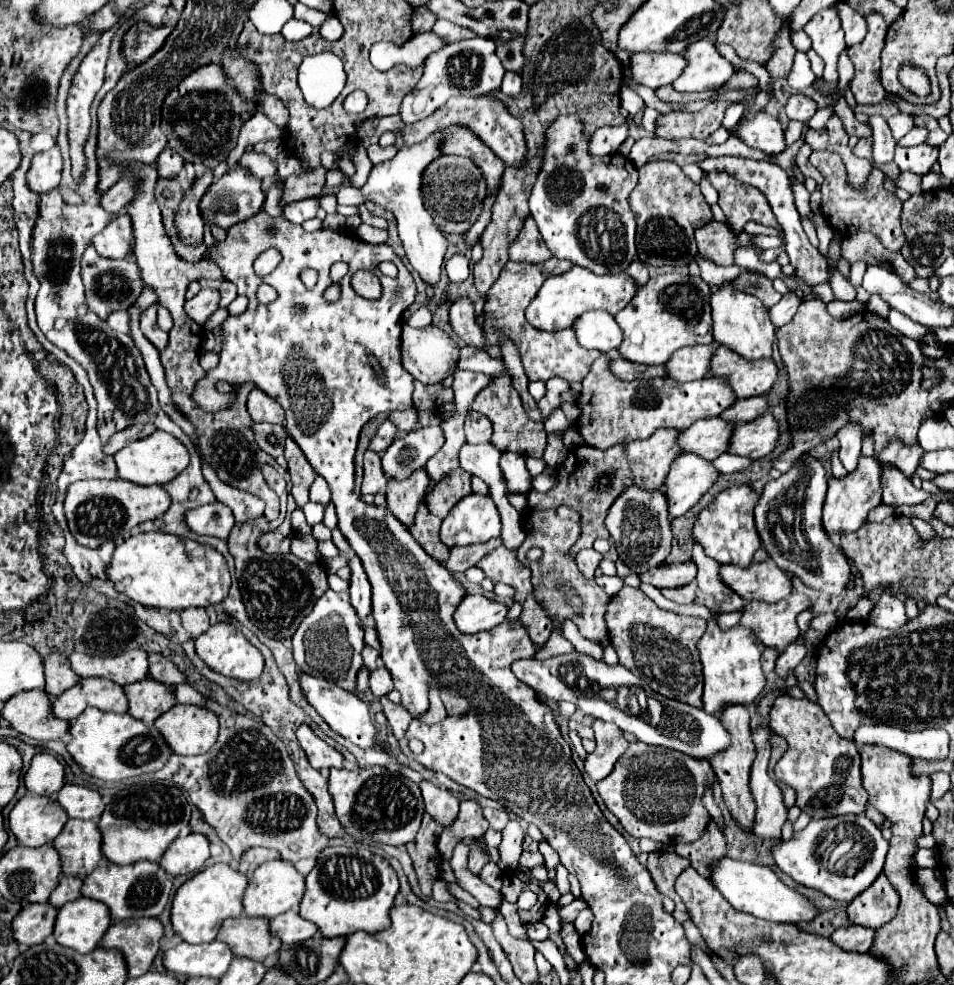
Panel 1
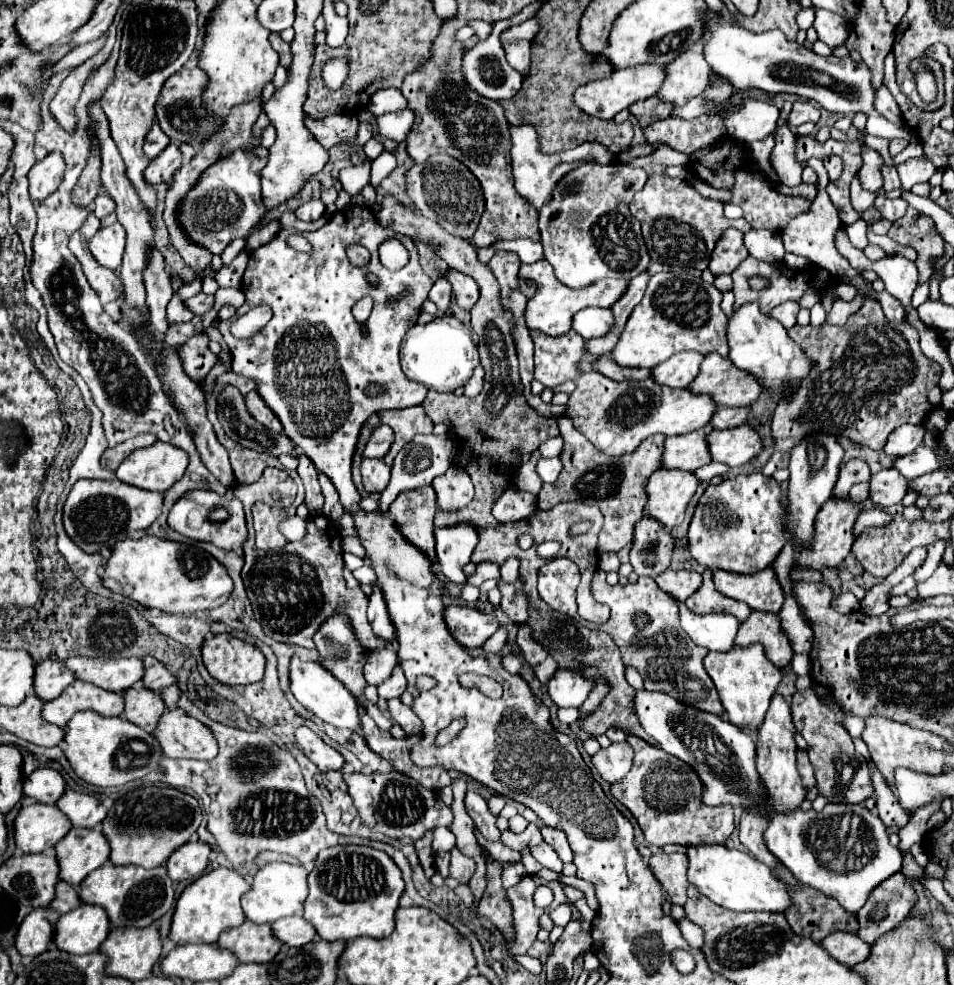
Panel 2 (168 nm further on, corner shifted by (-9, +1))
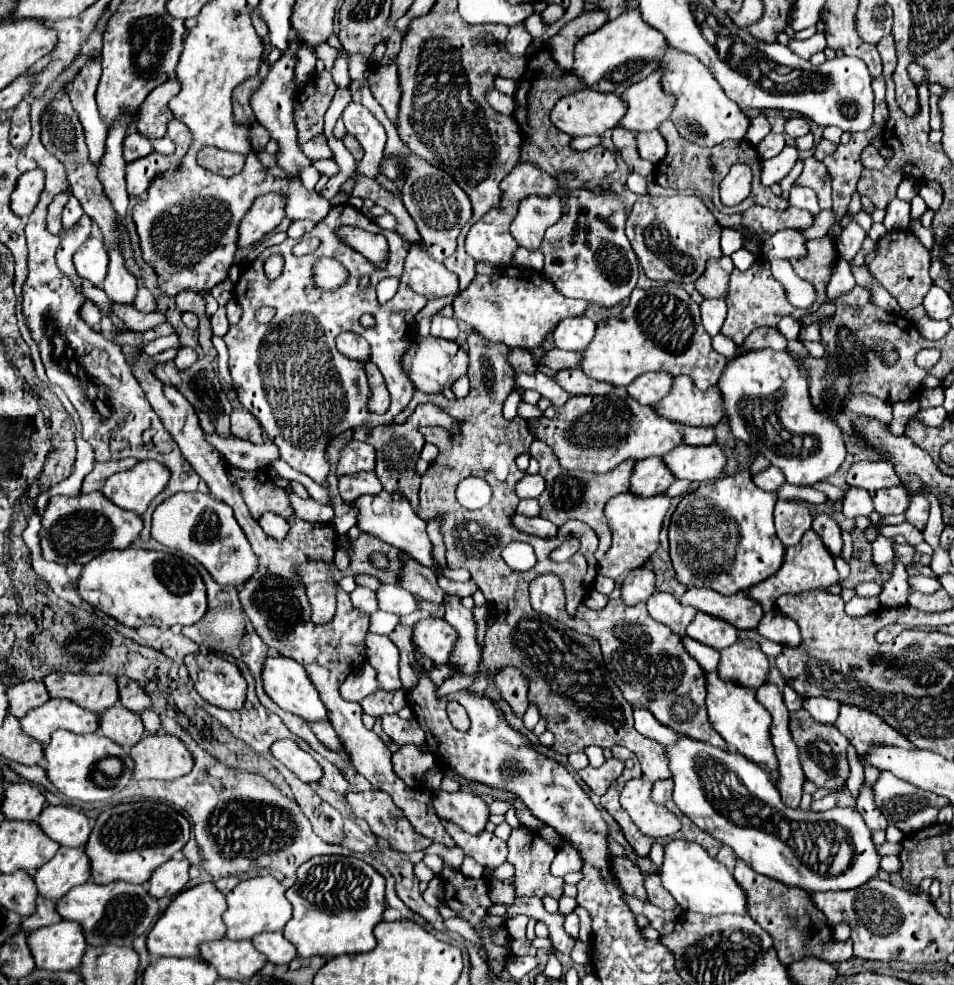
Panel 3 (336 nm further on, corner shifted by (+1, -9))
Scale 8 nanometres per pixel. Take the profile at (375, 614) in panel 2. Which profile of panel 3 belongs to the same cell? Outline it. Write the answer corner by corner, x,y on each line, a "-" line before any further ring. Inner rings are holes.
366,633
366,659
378,671
382,689
394,691
402,687
398,675
398,647
390,641
388,635

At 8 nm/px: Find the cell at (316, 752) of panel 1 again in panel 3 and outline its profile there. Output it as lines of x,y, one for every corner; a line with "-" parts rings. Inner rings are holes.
292,739
276,741
270,751
292,773
296,773
304,783
312,783
312,781
320,781
322,779
322,767
314,761
314,757
310,753
300,749
296,745
296,741
292,741

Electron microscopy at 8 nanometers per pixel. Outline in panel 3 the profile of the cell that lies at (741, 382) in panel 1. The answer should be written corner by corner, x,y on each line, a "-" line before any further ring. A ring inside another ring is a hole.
688,375
674,379
672,391
656,405
656,411
670,421
694,427
716,425
724,419
720,389
710,387
700,391
698,387
692,387
692,379
688,379

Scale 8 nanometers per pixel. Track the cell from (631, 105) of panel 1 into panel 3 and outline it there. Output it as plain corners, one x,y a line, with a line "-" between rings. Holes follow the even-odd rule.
668,47
660,69
664,71
662,75
664,89
678,97
676,109
672,111
670,119
676,123
680,137
702,147
712,147
726,139
732,139
732,141
744,139
750,117
744,111
740,111
740,107
732,103
732,99
724,95
720,83
716,83
708,67
704,67
696,57
684,55
682,51

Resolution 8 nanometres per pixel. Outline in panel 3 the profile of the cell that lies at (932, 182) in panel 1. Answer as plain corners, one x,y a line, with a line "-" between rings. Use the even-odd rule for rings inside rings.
892,199
890,205
886,207
888,215
884,219
884,227
890,229
908,229
910,225
910,203
900,201
900,199

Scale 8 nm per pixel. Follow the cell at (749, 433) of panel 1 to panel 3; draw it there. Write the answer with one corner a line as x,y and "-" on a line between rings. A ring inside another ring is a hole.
682,443
662,459
676,479
688,479
696,483
718,479
728,461
724,449
718,443
704,447
688,447

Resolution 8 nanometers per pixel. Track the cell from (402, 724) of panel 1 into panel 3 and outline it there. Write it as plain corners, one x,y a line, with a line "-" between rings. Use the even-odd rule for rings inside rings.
382,715
382,729
398,745
404,745
404,743
424,745
424,731
418,727
416,719
400,719
398,715

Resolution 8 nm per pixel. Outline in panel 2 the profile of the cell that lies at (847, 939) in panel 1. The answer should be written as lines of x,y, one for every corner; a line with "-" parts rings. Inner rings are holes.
832,933
820,945
834,957
838,963
846,967
854,967
870,955
870,945
866,945
856,933

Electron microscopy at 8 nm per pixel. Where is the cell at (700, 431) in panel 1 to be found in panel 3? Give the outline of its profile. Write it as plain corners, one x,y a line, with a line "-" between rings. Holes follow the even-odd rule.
640,459
632,473
630,491
638,495
656,495
664,493
672,485
672,475
668,475
668,467
664,467
662,459

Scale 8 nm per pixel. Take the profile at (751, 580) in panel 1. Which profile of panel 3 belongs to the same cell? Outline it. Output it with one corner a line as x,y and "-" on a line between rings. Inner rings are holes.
692,587
680,597
680,603
692,605
694,609
716,615
732,623
736,629
756,629
756,623
760,623
760,619
764,617
760,603
754,603
754,599
748,599
746,591
740,591
736,595
720,595
712,589

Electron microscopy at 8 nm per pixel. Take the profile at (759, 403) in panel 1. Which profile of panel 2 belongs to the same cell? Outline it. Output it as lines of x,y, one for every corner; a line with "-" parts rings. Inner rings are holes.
722,407
722,409
716,409
712,419
708,421
708,425
712,429
732,429
732,427
738,427
746,421
746,415
748,415
748,409
742,407
742,409
730,409
730,407

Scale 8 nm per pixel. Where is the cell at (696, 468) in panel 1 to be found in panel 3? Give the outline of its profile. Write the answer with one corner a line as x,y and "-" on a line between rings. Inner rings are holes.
628,491
628,493
620,493
620,495
612,497
606,503
604,513
606,513
610,529
612,529
612,547
598,565
600,575
616,579
646,563
646,559
658,549
658,537
660,537
662,521
670,509
670,501
672,499
666,493
652,495
648,499
640,499
640,495
632,495

